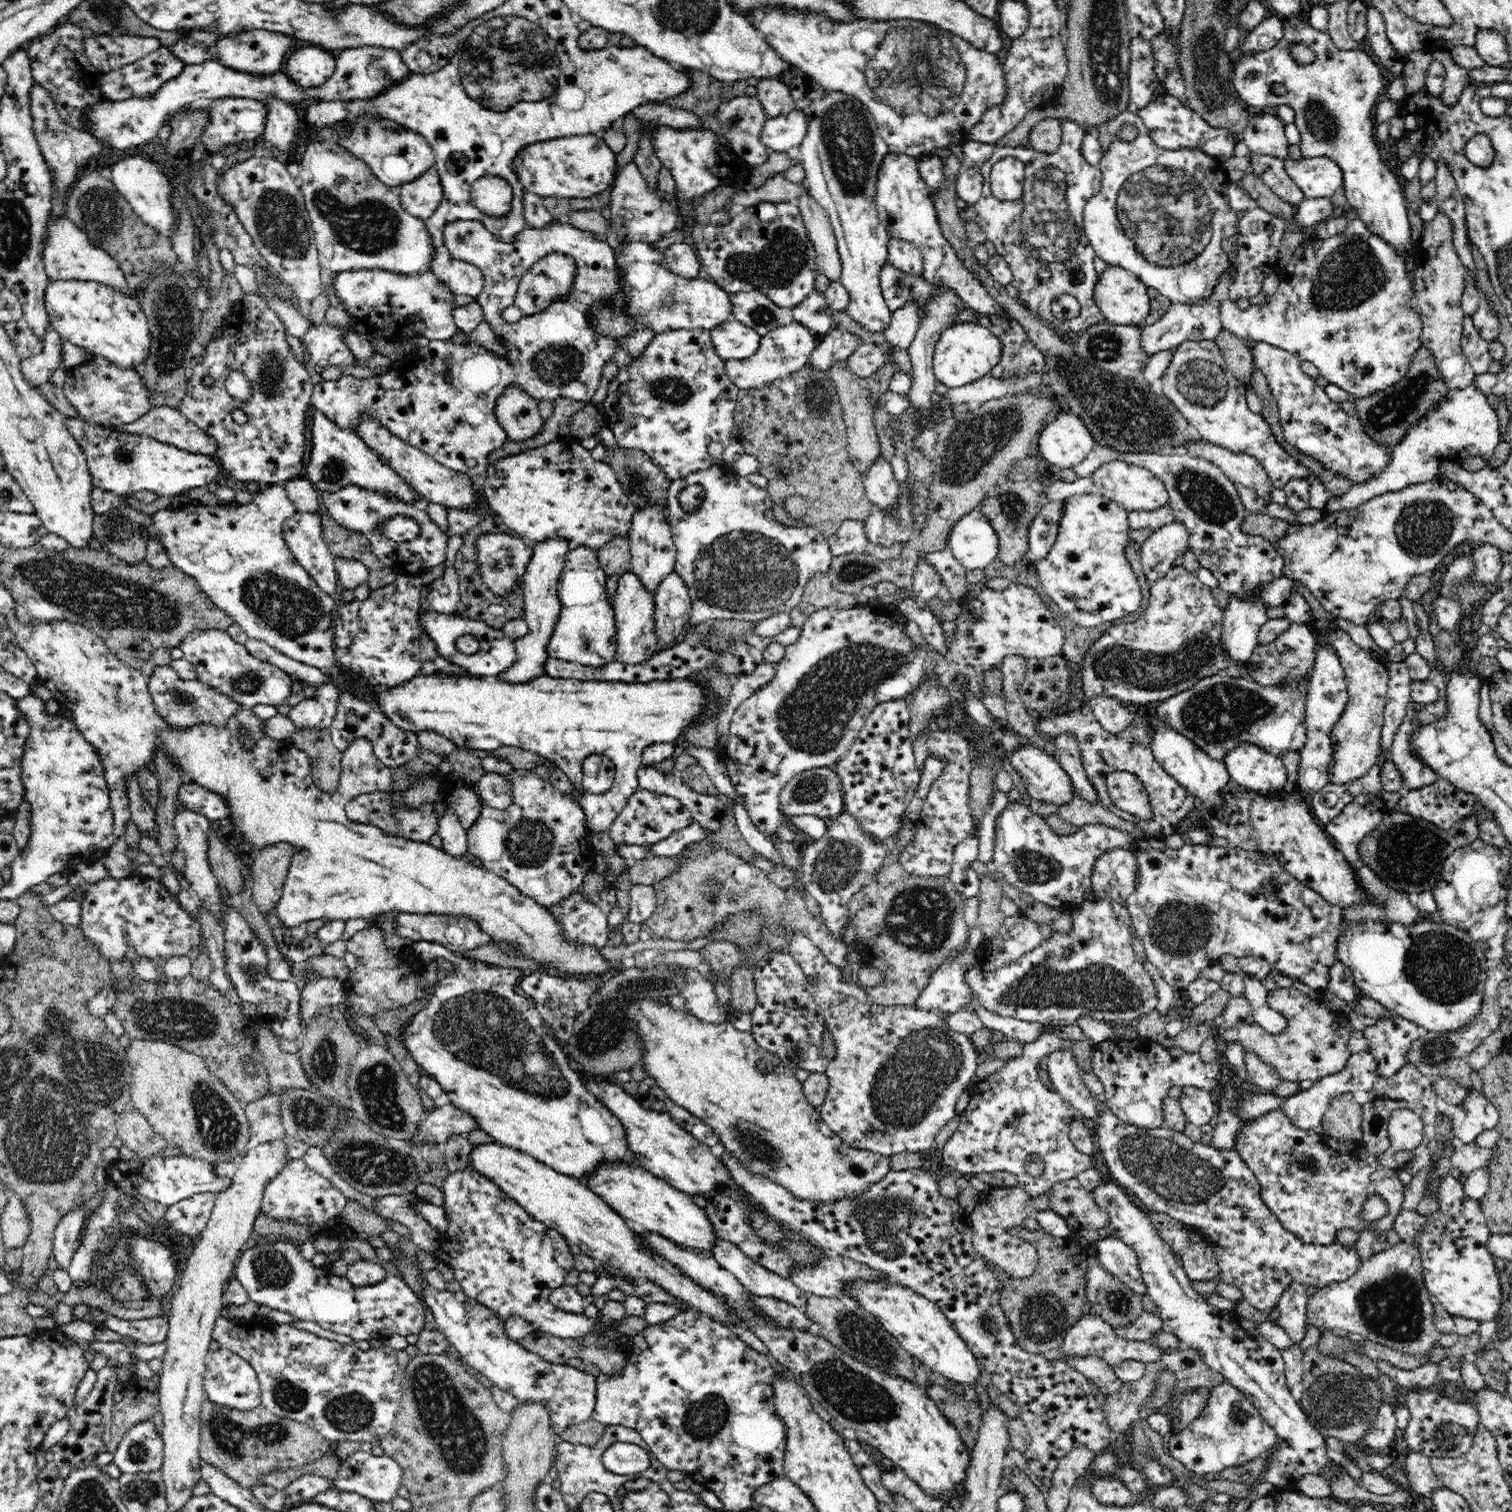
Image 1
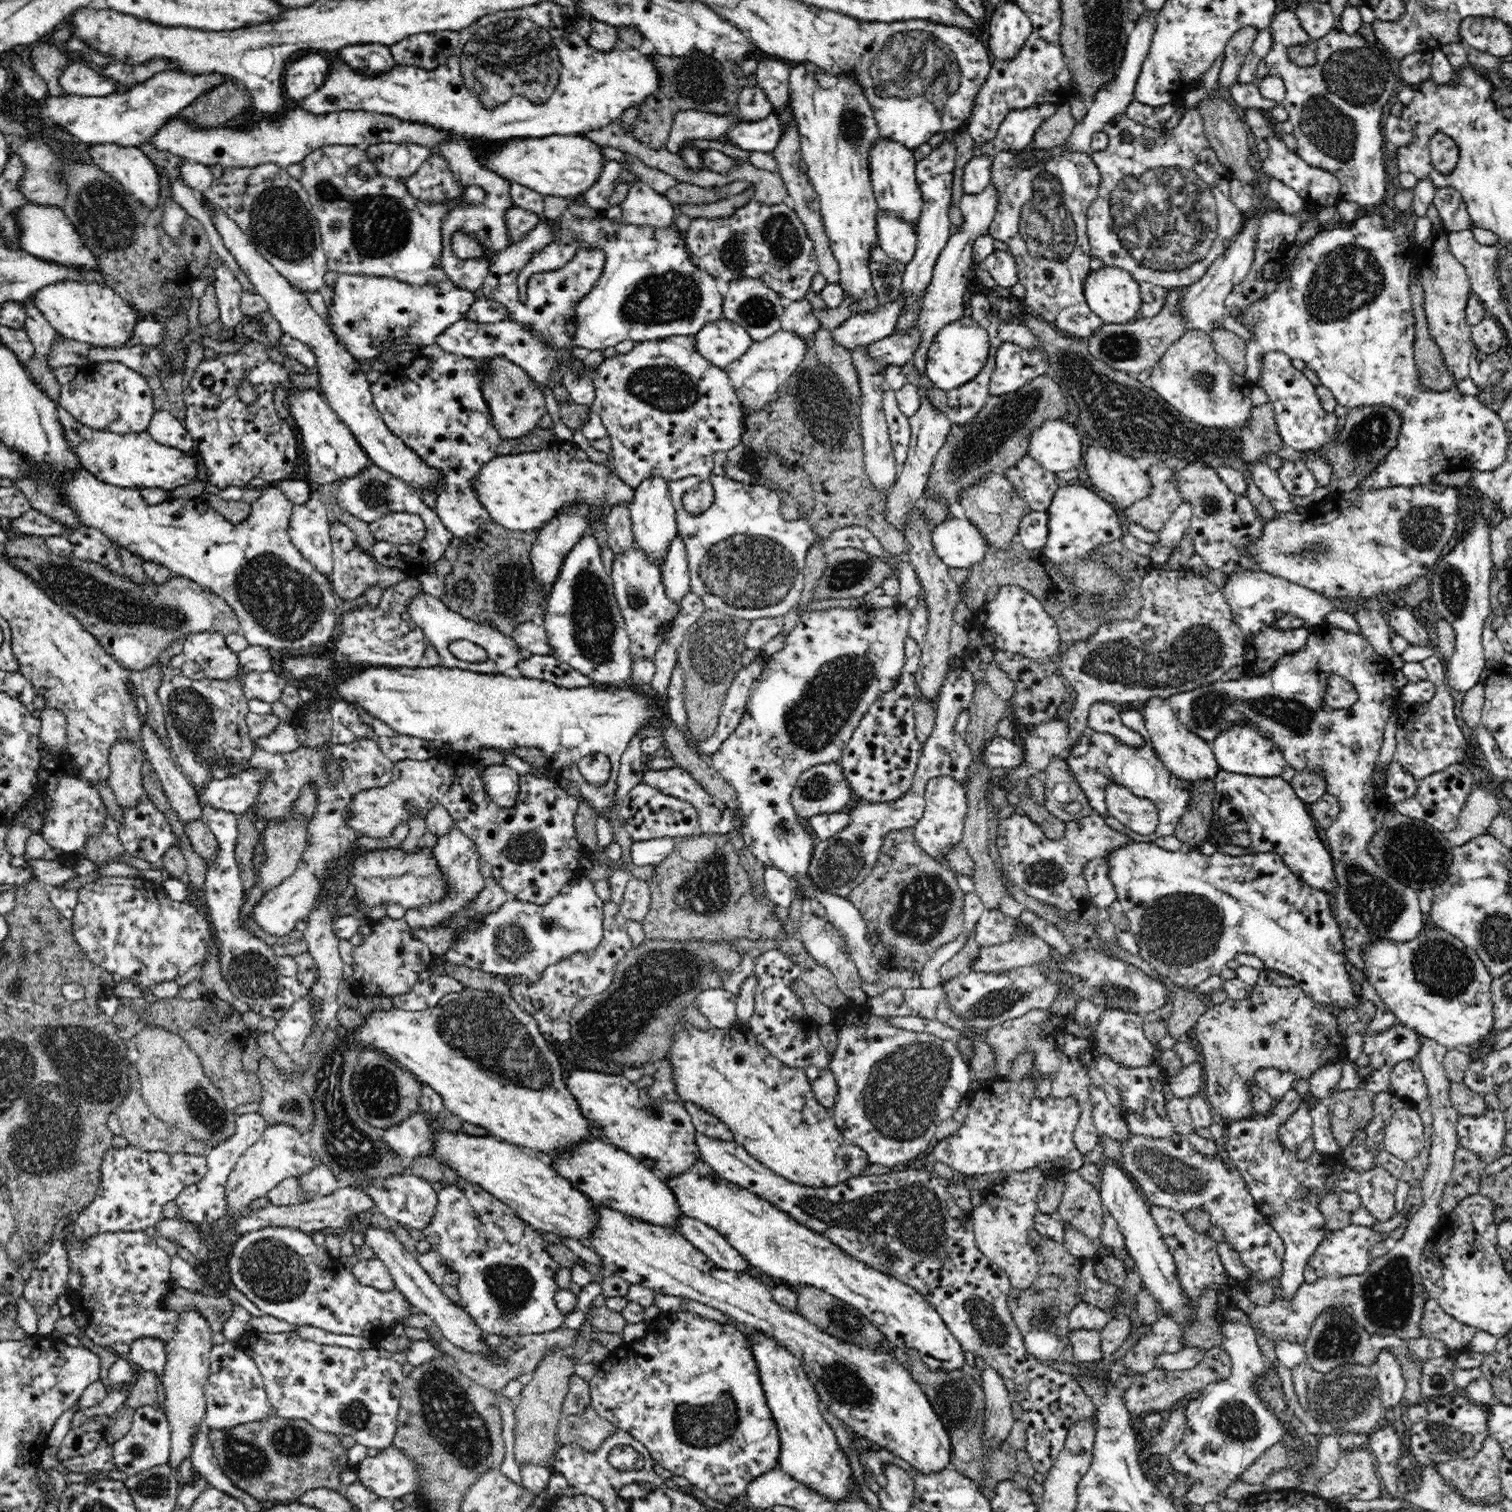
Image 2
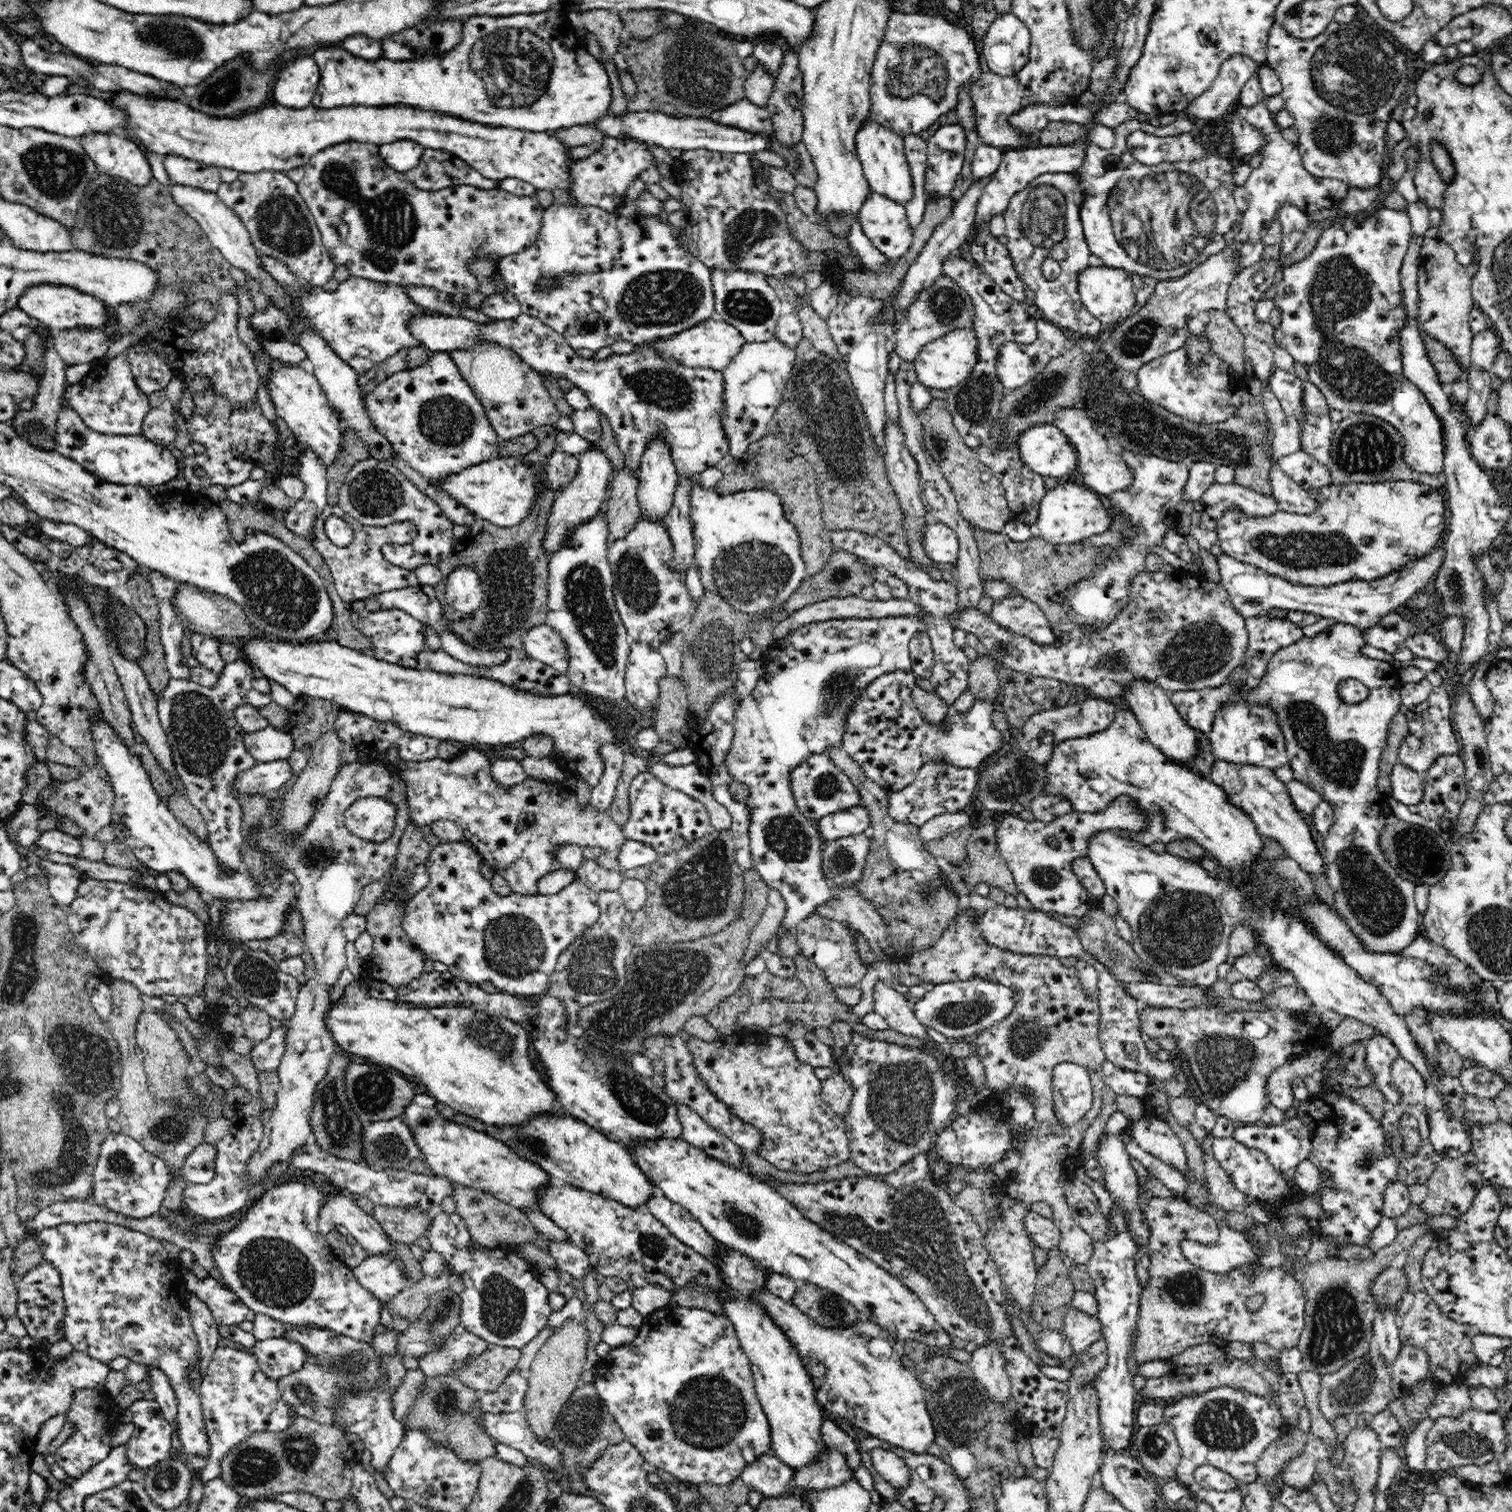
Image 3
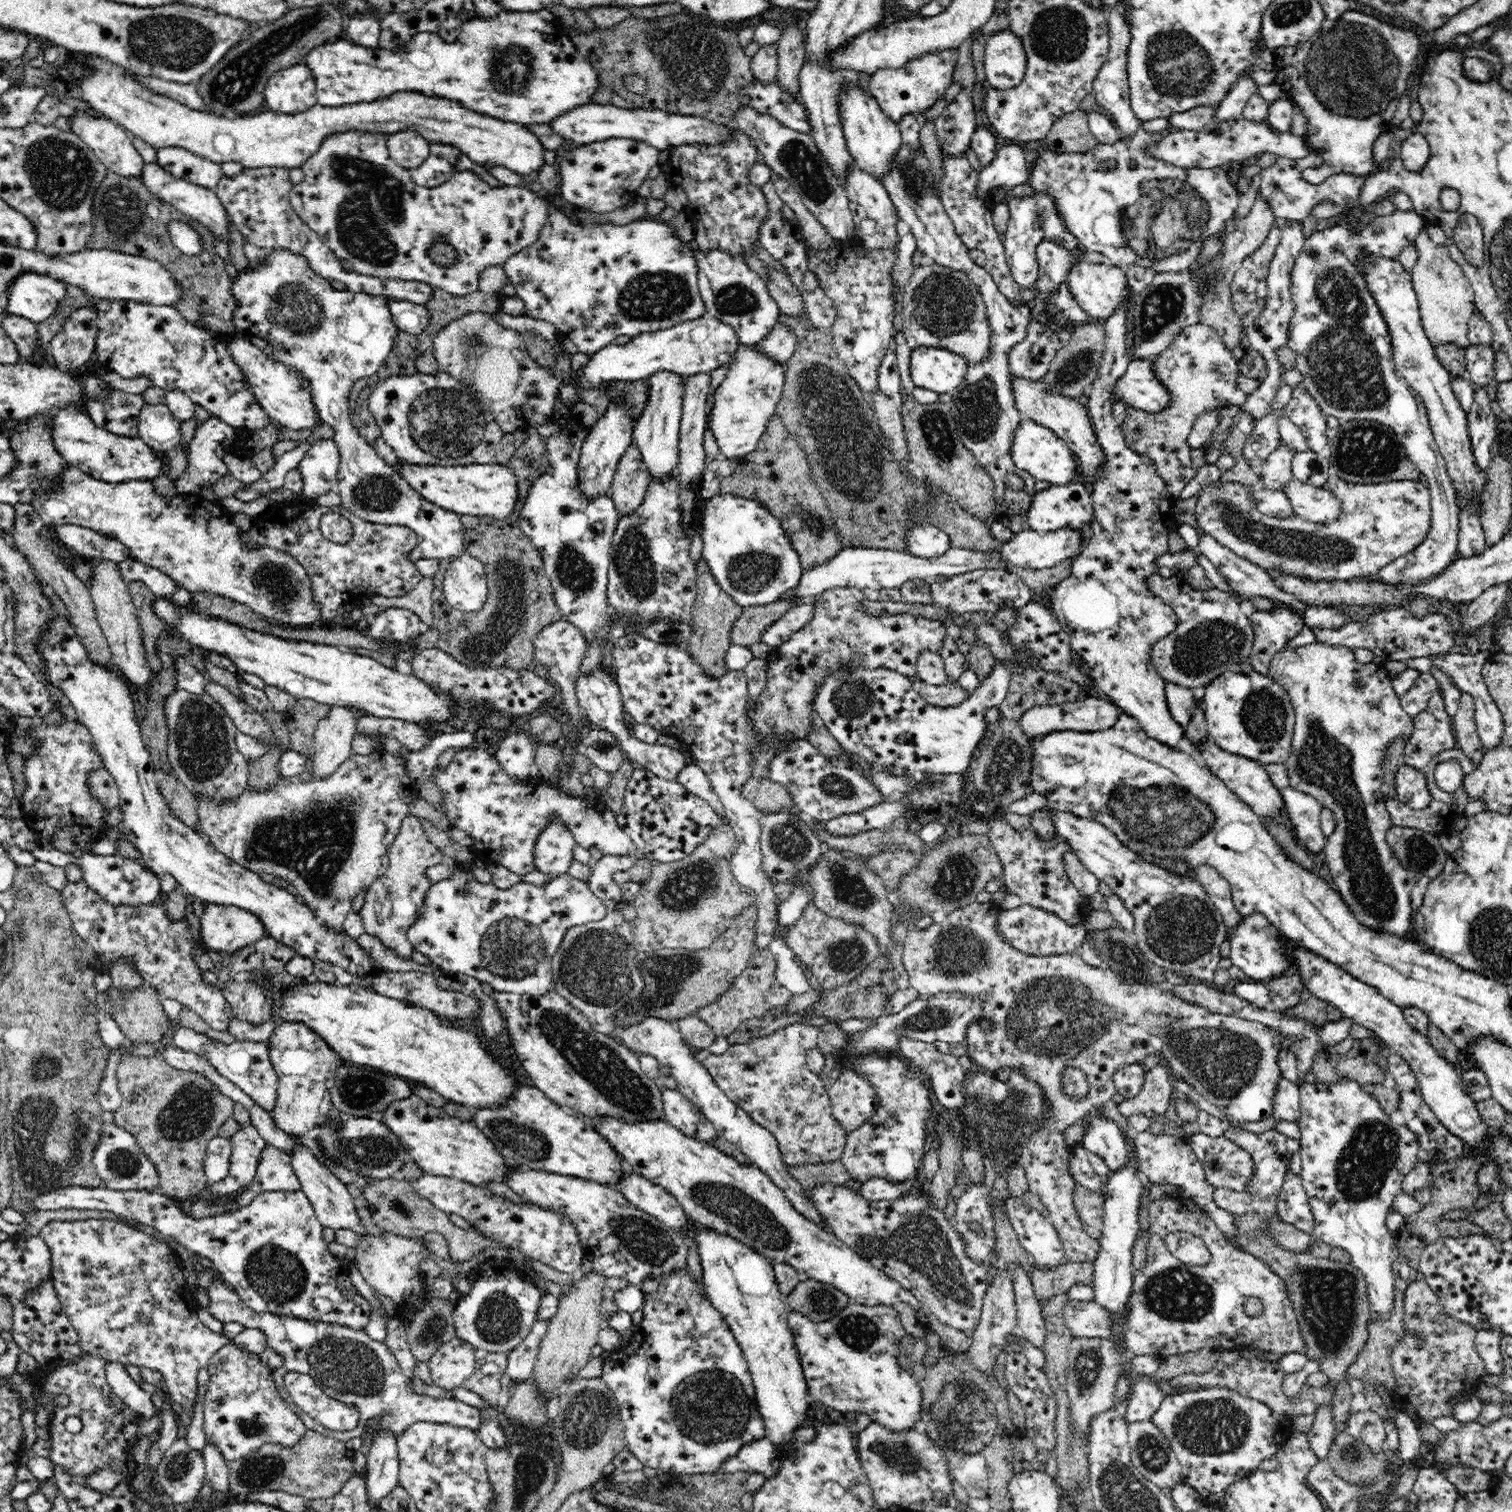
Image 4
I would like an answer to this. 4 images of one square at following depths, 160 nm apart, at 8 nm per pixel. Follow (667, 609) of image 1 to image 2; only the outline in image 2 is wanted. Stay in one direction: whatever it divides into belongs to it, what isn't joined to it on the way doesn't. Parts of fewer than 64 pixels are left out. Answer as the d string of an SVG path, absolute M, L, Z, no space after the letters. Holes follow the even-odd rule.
M676 533L675 540L668 547L666 559L661 567L664 594L673 602L680 602L683 596L691 590L688 559L685 558L684 543Z

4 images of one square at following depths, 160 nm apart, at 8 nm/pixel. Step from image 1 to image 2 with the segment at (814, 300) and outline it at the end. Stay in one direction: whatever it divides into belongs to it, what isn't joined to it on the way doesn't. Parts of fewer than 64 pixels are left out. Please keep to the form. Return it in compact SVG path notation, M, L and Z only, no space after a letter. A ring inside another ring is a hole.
M806 298L786 305L781 316L781 329L790 329L810 339L815 330L822 327L818 319L814 317L813 309Z

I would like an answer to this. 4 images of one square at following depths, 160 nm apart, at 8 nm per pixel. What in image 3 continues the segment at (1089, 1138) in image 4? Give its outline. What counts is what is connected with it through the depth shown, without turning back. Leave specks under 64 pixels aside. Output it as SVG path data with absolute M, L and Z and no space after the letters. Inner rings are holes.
M1100 1135L1095 1158L1102 1168L1103 1176L1101 1177L1101 1181L1104 1184L1104 1188L1112 1197L1117 1210L1120 1210L1120 1214L1124 1217L1126 1229L1128 1229L1130 1236L1133 1237L1133 1242L1135 1242L1137 1246L1142 1245L1148 1248L1148 1246L1150 1246L1152 1230L1148 1229L1148 1224L1146 1219L1144 1219L1143 1209L1140 1209L1140 1205L1138 1205L1139 1177L1136 1175L1136 1171L1134 1171L1130 1163L1131 1157L1128 1155L1122 1139L1118 1137L1118 1135Z

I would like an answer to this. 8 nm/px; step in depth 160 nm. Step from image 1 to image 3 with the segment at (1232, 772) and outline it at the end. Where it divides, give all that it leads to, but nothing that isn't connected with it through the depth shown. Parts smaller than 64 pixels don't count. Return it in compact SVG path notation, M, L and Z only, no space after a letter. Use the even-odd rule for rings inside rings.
M1241 700L1220 707L1208 738L1214 759L1272 770L1288 765L1288 754L1280 723L1268 707L1248 707L1248 703Z

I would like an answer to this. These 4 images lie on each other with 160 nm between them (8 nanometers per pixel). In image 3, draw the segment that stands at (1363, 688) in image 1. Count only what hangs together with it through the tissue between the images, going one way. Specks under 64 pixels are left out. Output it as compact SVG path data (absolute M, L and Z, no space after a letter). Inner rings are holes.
M1335 623L1322 633L1318 633L1313 638L1304 637L1302 640L1292 644L1286 648L1281 648L1276 652L1274 656L1269 660L1269 664L1266 670L1265 676L1258 680L1250 680L1246 684L1225 684L1217 688L1204 688L1203 690L1188 690L1188 691L1176 691L1170 693L1170 700L1175 704L1180 716L1188 723L1188 726L1193 729L1198 729L1203 733L1211 732L1212 725L1216 720L1216 714L1219 712L1220 707L1226 706L1226 704L1232 704L1232 702L1248 703L1248 707L1268 707L1268 710L1275 713L1277 722L1280 723L1281 734L1283 734L1288 754L1288 766L1293 770L1293 778L1298 781L1303 781L1304 784L1310 785L1319 795L1322 800L1329 802L1334 809L1334 822L1330 832L1324 835L1324 850L1326 850L1326 858L1324 859L1325 870L1324 874L1327 877L1327 881L1334 890L1335 908L1337 912L1344 918L1344 922L1348 923L1349 930L1356 936L1357 942L1360 942L1361 946L1364 946L1364 950L1376 953L1400 953L1409 944L1412 944L1413 940L1417 939L1416 933L1418 932L1418 918L1420 918L1419 909L1415 903L1415 884L1406 880L1392 868L1392 865L1388 863L1388 859L1384 856L1384 851L1380 850L1380 835L1384 828L1384 822L1388 818L1388 812L1382 814L1382 794L1378 791L1378 768L1380 768L1380 760L1382 758L1383 748L1387 743L1388 730L1390 730L1390 722L1392 718L1402 710L1400 688L1403 685L1399 680L1399 670L1397 670L1393 663L1380 661L1366 657L1360 652L1362 648L1367 644L1367 638L1364 638L1362 632L1357 627L1350 624ZM1345 679L1356 679L1358 683L1362 683L1368 688L1369 695L1359 703L1348 704L1345 703L1338 695L1338 686Z

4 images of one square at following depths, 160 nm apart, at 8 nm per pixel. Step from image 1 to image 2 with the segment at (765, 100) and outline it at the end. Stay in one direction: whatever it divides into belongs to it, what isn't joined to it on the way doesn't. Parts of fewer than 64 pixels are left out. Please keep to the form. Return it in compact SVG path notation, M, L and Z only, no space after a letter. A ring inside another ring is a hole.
M761 56L757 65L757 84L772 103L773 112L790 105L789 72L790 67L783 60L768 59Z

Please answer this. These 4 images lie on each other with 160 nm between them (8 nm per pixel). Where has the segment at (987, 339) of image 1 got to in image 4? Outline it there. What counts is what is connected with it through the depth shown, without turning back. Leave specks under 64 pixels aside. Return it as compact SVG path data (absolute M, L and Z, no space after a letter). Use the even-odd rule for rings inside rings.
M916 347L911 352L910 374L915 386L951 393L966 376L967 359L946 348Z

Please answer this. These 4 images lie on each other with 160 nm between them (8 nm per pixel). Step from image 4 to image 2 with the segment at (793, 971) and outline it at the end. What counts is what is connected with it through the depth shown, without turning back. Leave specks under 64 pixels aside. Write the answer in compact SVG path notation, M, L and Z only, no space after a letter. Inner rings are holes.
M864 605L860 606L856 610L846 610L844 608L837 607L826 611L814 611L802 614L800 623L796 624L796 628L794 628L794 630L785 637L786 642L784 644L784 649L770 655L770 660L768 660L768 664L766 664L766 668L762 672L762 675L754 682L752 688L750 688L750 696L748 696L748 700L746 700L746 708L742 718L740 719L739 725L734 729L734 732L732 732L732 734L730 734L730 736L722 742L720 750L718 750L718 752L714 752L709 759L716 771L718 771L720 775L722 775L728 783L732 785L733 790L736 791L736 800L738 802L736 809L738 811L738 815L740 815L741 822L741 843L745 844L749 848L749 851L764 866L773 866L774 868L785 872L789 878L792 878L792 880L796 882L798 892L800 892L805 899L805 903L807 903L810 898L815 898L823 904L827 912L826 919L845 939L848 954L850 954L850 958L852 958L854 966L859 969L860 978L863 982L868 982L868 984L878 984L878 982L880 982L880 971L882 966L880 961L878 961L878 958L874 956L872 945L868 942L868 935L863 916L861 915L861 912L851 902L849 902L847 897L825 894L814 887L813 881L810 880L808 876L808 866L809 861L812 858L814 842L812 841L812 836L804 830L804 828L802 828L802 824L798 822L799 816L796 814L796 809L792 806L790 796L793 788L796 788L799 776L804 771L815 767L817 764L839 761L843 752L847 750L848 744L851 743L853 732L856 728L858 728L860 719L866 714L866 711L870 708L871 704L874 703L875 700L882 694L891 691L899 681L899 678L902 675L902 670L905 666L905 641L907 638L906 636L902 636L902 630L894 630L894 613L894 608L884 607L880 608L880 610L874 610Z

